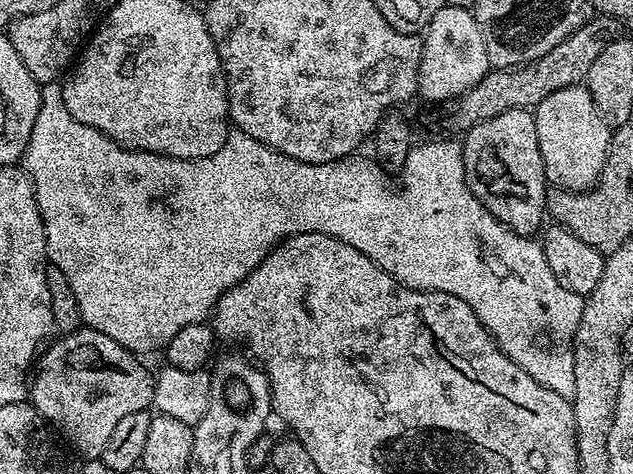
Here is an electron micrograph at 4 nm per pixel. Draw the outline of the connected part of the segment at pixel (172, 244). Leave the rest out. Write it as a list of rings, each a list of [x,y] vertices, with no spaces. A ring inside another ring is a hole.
[[[59,81],[45,82],[40,87],[40,107],[38,108],[38,120],[34,120],[34,132],[30,132],[30,140],[24,149],[22,159],[22,169],[28,178],[32,181],[32,187],[36,193],[36,203],[38,204],[38,212],[44,221],[44,231],[46,232],[46,248],[48,249],[49,263],[58,268],[62,268],[62,272],[66,272],[66,280],[70,280],[70,289],[74,291],[74,300],[78,300],[78,308],[80,309],[80,321],[89,330],[97,330],[106,336],[110,336],[110,340],[114,340],[118,344],[122,344],[122,348],[131,350],[137,356],[145,356],[151,350],[163,351],[170,340],[174,340],[174,335],[182,332],[182,328],[186,328],[186,324],[194,324],[195,322],[205,321],[215,311],[222,295],[230,288],[234,288],[242,280],[246,280],[246,276],[250,276],[250,272],[254,272],[254,268],[258,268],[258,264],[265,258],[273,246],[281,243],[286,238],[292,237],[293,234],[325,234],[331,238],[342,240],[342,244],[350,244],[350,248],[354,248],[358,252],[362,252],[362,256],[366,256],[374,264],[378,264],[378,268],[382,268],[392,277],[395,282],[402,283],[406,288],[411,290],[433,290],[434,292],[446,292],[450,296],[458,296],[458,300],[466,300],[466,304],[470,304],[470,308],[474,308],[474,316],[478,316],[478,320],[488,329],[490,336],[498,344],[498,348],[510,360],[514,360],[514,364],[518,364],[518,368],[522,368],[522,372],[526,372],[538,380],[538,384],[542,384],[546,388],[550,388],[554,392],[558,392],[558,396],[571,399],[574,392],[574,336],[578,328],[578,320],[582,320],[582,312],[584,311],[584,298],[579,294],[570,292],[569,290],[561,290],[558,280],[554,280],[554,272],[550,272],[550,264],[546,264],[546,256],[544,255],[543,245],[535,237],[519,234],[514,232],[506,224],[502,224],[494,217],[483,204],[474,196],[474,192],[470,192],[470,188],[466,184],[466,176],[464,175],[464,151],[461,143],[456,142],[424,142],[413,145],[410,156],[406,156],[406,164],[401,168],[400,173],[393,176],[385,172],[383,168],[375,162],[371,157],[356,158],[360,156],[349,156],[341,158],[338,162],[323,162],[322,164],[310,164],[309,162],[299,162],[285,154],[279,154],[276,150],[271,150],[266,144],[262,144],[258,140],[254,140],[250,136],[246,136],[241,130],[233,129],[226,136],[226,144],[222,144],[222,148],[218,148],[218,152],[214,152],[214,156],[209,158],[171,158],[165,154],[155,154],[154,152],[146,152],[145,150],[128,150],[125,146],[118,145],[113,138],[108,138],[98,128],[90,128],[90,124],[82,124],[78,120],[74,120],[70,116],[70,112],[64,103],[64,92]]]

